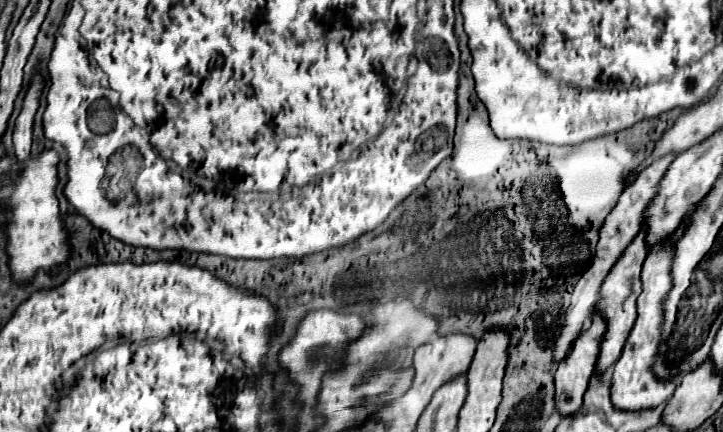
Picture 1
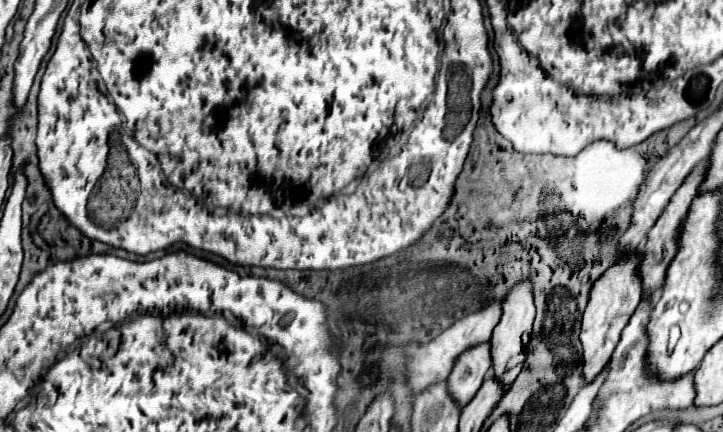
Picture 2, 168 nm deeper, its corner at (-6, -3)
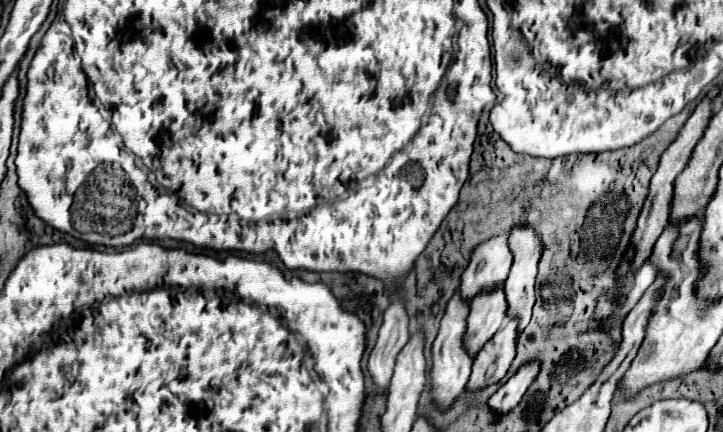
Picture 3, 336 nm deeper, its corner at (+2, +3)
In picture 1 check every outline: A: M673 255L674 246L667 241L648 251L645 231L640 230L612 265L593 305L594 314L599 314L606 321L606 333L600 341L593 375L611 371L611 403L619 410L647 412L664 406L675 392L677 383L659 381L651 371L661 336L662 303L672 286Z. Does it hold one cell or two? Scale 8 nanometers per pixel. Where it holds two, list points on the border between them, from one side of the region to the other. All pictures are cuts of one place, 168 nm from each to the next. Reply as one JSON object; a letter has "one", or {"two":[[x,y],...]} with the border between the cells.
{"A":{"two":[[649,251],[642,262],[639,274],[641,291],[635,301],[636,316],[611,370]]}}

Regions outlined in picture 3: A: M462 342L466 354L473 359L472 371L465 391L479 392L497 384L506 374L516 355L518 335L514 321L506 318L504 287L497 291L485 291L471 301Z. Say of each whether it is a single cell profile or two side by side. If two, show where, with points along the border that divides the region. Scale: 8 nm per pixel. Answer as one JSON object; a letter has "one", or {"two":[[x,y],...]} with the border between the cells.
{"A":{"two":[[508,321],[477,351],[473,359]]}}

